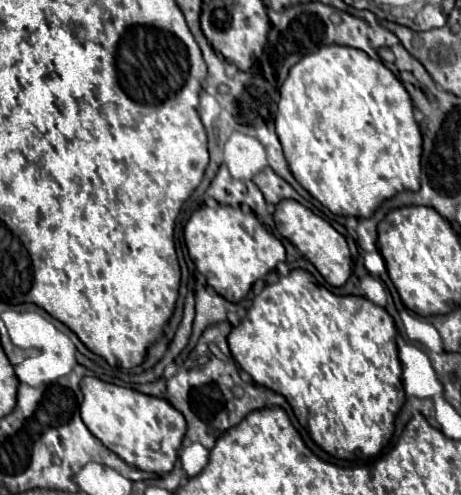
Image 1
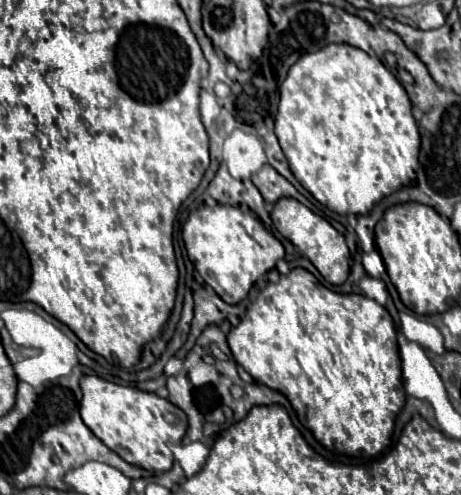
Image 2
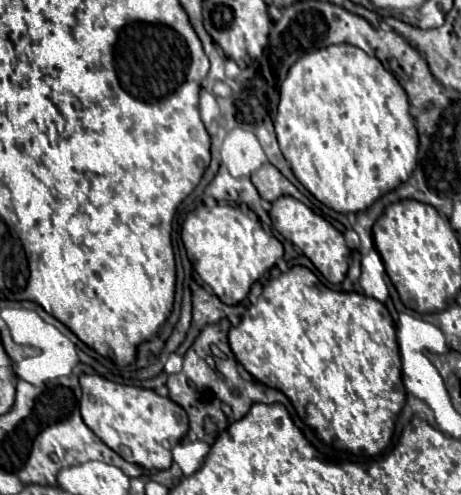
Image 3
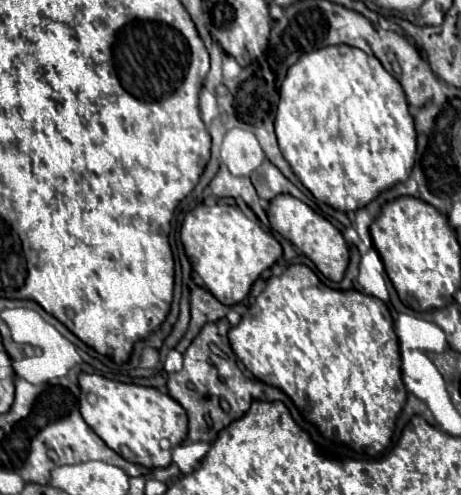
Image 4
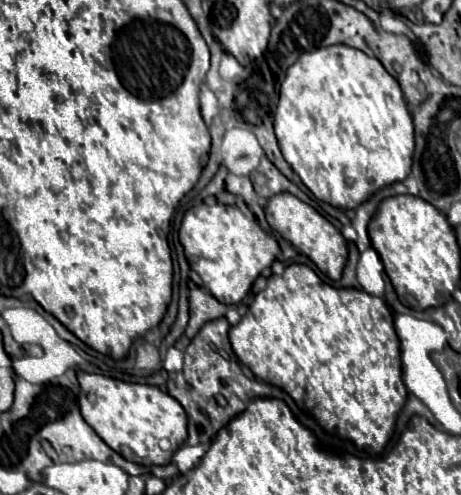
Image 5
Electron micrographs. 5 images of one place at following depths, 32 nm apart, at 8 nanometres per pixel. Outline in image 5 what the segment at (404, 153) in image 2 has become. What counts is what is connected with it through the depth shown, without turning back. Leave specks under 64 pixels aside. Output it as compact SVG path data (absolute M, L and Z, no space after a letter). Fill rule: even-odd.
M336 44L336 46L326 46L326 48L316 48L312 52L304 52L286 72L286 78L280 86L280 102L278 102L276 112L274 112L274 132L280 144L280 150L286 158L286 162L292 166L292 170L302 178L304 186L318 198L324 200L340 210L348 210L348 208L356 208L360 206L364 200L368 200L378 188L384 188L392 182L400 182L408 176L410 166L412 166L412 154L414 154L414 126L412 126L412 118L406 106L406 100L402 96L402 90L398 86L398 82L384 70L384 66L376 60L366 56L362 50L350 48L346 44ZM346 178L354 178L354 184L348 186Z

